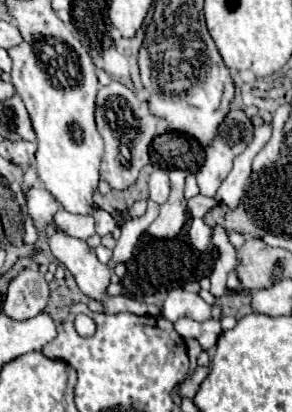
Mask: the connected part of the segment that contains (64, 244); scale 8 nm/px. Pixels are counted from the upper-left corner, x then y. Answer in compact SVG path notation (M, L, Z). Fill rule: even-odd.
M49 228L47 240L53 256L75 276L81 292L95 300L103 298L111 272L95 258L93 248L85 240L73 238L57 228Z

